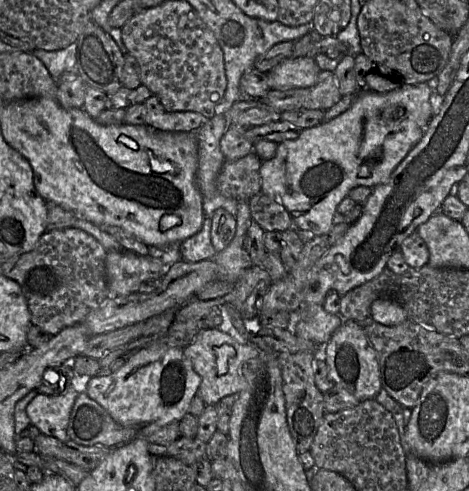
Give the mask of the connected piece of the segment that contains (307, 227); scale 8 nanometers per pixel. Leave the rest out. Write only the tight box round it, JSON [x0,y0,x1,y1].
[261,77,436,238]

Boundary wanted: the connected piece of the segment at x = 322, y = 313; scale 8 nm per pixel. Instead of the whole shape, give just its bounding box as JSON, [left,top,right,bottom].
[288,305,344,349]

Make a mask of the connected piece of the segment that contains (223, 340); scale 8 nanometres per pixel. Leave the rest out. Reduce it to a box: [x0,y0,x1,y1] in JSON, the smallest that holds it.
[183,328,259,405]

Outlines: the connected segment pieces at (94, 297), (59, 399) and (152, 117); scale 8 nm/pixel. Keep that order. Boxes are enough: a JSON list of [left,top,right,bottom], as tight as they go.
[[1,227,110,336],[27,384,78,442],[144,95,209,132]]

